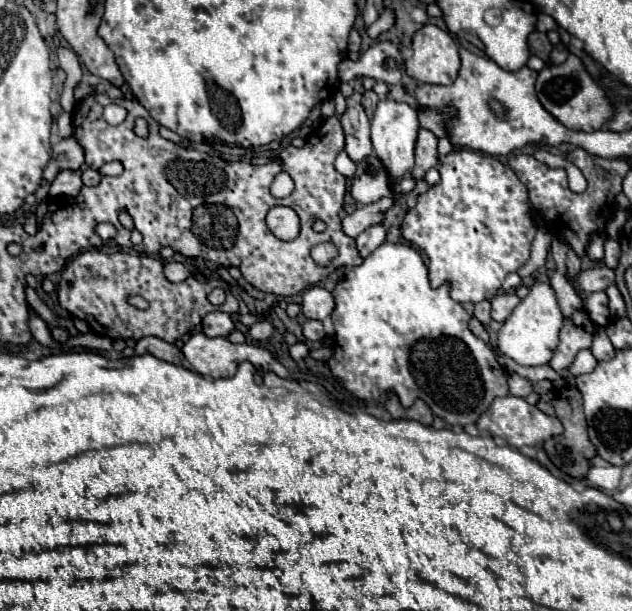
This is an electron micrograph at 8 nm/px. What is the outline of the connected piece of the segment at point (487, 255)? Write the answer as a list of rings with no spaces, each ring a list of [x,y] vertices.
[[[453,149],[439,163],[439,185],[419,195],[417,205],[407,211],[403,219],[403,237],[415,247],[423,249],[429,257],[429,279],[433,287],[449,281],[451,297],[459,303],[479,303],[493,299],[509,273],[523,267],[531,253],[535,225],[529,215],[529,197],[525,185],[517,175],[491,155],[475,153],[469,149]]]

